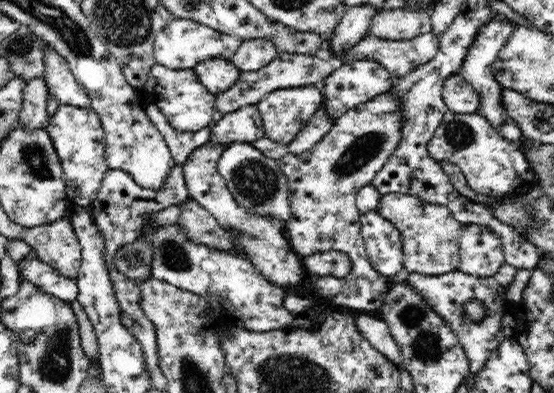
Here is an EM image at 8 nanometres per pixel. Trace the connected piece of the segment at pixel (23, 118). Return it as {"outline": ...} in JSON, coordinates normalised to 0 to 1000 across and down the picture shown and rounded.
{"outline":[[[78,196],[51,204],[43,216],[43,257],[34,280],[34,318],[47,333],[65,333],[83,321],[88,303],[83,285],[83,257],[90,244]]]}

